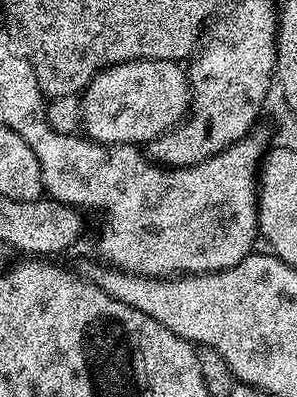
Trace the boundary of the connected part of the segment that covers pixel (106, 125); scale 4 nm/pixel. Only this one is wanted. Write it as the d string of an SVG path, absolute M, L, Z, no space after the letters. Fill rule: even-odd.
M132 60L105 68L80 93L80 127L88 139L100 144L148 145L149 141L169 132L185 119L189 111L189 77L175 60Z

